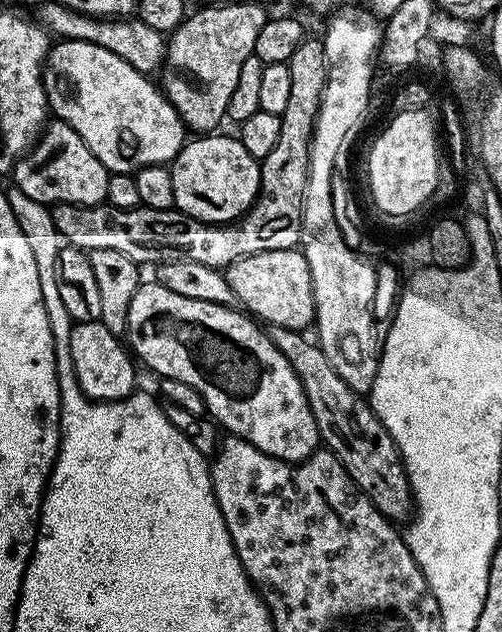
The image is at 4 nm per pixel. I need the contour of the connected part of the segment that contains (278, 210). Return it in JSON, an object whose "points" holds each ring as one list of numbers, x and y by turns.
{"points":[[306,37,288,61,291,73,291,101,281,116,279,141,275,149,260,160,261,190,253,206,231,223,205,223,176,209,164,211,139,206,119,209,108,205,84,207,74,203,52,204,55,229,68,246,80,247,88,253,95,249,115,249,127,253,139,265,160,265,171,261,199,261,224,269,248,255,267,253,275,249,294,249,301,241,301,210,303,189,309,172,309,141,313,123,321,108,321,91,327,85,327,53,320,38]]}

